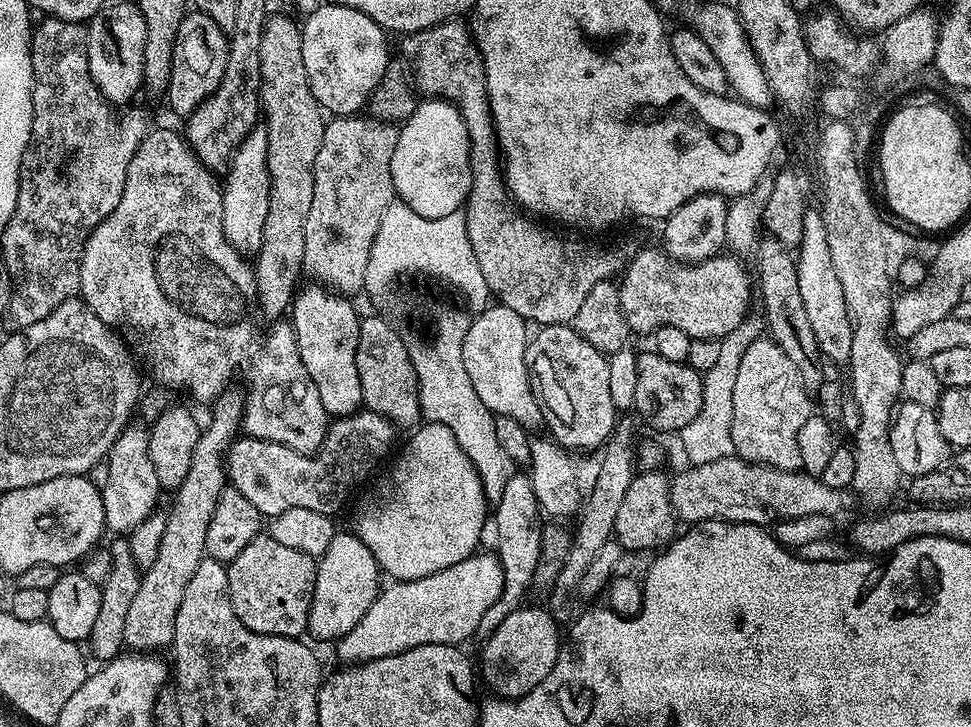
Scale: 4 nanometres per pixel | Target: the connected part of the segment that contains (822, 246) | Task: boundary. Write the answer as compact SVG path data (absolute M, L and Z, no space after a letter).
M810 210L802 218L802 238L795 253L799 293L810 318L819 355L832 360L847 361L852 345L852 315L848 312L846 298L842 294L842 282L836 277L834 258L830 258L830 242L826 240L826 224L819 211Z

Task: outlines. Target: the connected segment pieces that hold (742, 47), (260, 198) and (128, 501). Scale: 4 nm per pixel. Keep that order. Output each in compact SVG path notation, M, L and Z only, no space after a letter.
M731 3L700 4L692 12L690 26L704 39L706 46L714 50L718 62L722 62L722 70L726 70L729 89L746 104L752 104L755 108L771 109L773 107L771 104L774 104L772 87L750 46L735 7Z
M263 126L253 128L250 134L238 146L238 150L228 163L226 175L222 180L222 230L226 234L226 242L234 246L246 258L255 257L262 246L262 230L266 230L266 212L270 210L270 170L268 169L268 129Z
M127 426L118 434L114 446L106 457L108 473L102 483L102 506L104 507L104 527L112 534L127 534L134 530L151 512L157 511L156 499L162 495L162 489L154 474L154 462L150 462L150 446L148 445L149 429Z

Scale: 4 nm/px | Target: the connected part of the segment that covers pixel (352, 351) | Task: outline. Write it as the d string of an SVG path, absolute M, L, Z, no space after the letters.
M315 282L309 285L309 288L301 287L297 291L290 309L298 354L302 354L306 374L310 374L314 386L318 386L318 398L322 398L322 406L329 417L349 416L352 412L361 411L364 402L362 381L358 378L358 330L362 316L356 313L349 297Z

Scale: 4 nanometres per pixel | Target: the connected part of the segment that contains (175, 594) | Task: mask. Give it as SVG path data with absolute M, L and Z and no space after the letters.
M225 390L211 405L210 411L212 421L203 425L198 446L194 446L194 458L186 482L175 489L172 510L167 511L166 531L162 534L158 558L154 566L143 569L138 594L134 602L130 602L124 642L136 654L152 654L160 650L156 648L167 649L171 645L174 622L178 618L178 606L182 606L186 594L186 585L190 578L194 578L198 562L206 559L206 530L210 527L214 506L218 506L218 498L226 487L228 447L237 439L244 423L243 395Z

